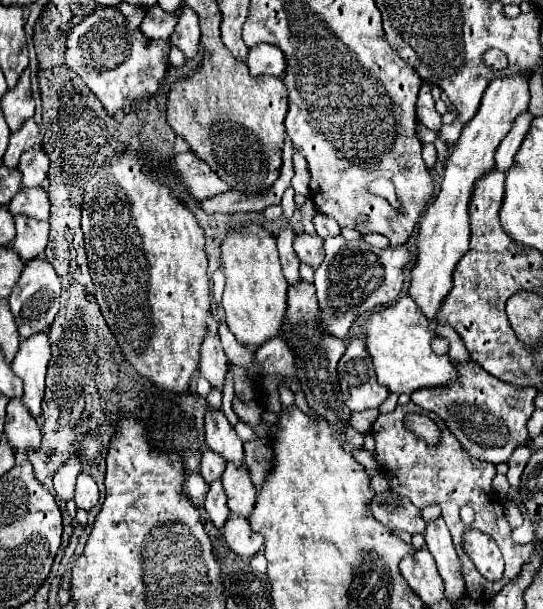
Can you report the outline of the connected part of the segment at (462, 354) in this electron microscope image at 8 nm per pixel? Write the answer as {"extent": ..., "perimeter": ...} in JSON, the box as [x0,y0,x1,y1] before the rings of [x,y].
{"extent":[436,326,470,364],"perimeter":[[[436,326],[436,330],[438,330],[438,334],[440,334],[442,338],[446,338],[448,344],[450,344],[450,352],[448,352],[448,356],[454,358],[456,362],[466,364],[466,362],[470,360],[470,354],[468,354],[468,350],[464,348],[460,336],[458,336],[450,326]]]}

